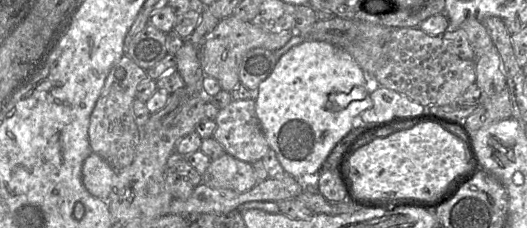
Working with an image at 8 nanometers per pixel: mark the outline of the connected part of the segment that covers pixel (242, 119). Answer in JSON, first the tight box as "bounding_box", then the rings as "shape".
{"bounding_box":[213,98,270,164],"shape":[[[253,98],[232,100],[229,105],[219,111],[215,119],[217,128],[213,134],[213,138],[224,147],[226,153],[250,164],[261,160],[270,149],[256,114],[255,104]]]}

